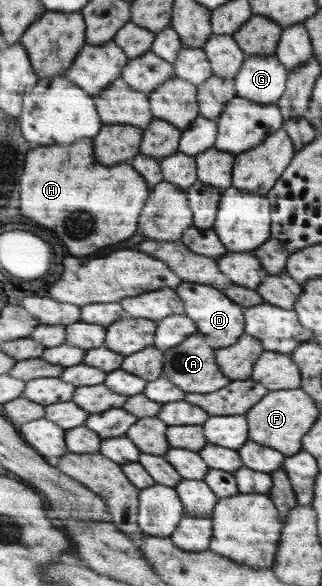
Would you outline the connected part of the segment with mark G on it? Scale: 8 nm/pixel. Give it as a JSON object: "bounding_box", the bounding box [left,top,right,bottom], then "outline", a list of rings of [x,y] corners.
{"bounding_box":[232,56,289,104],"outline":[[[247,56],[240,73],[232,80],[237,95],[259,104],[276,104],[286,91],[289,71],[276,56]]]}

